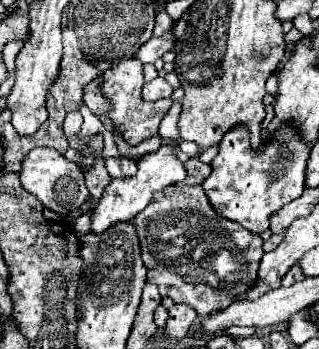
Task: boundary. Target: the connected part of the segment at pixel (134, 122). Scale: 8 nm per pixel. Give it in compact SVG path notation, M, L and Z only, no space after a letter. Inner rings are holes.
M124 58L110 70L102 74L102 94L110 102L110 111L108 116L113 122L114 134L118 134L131 146L136 146L158 134L158 126L162 118L168 114L172 100L156 100L156 102L146 102L142 100L142 87L145 83L143 76L143 64L136 58Z

